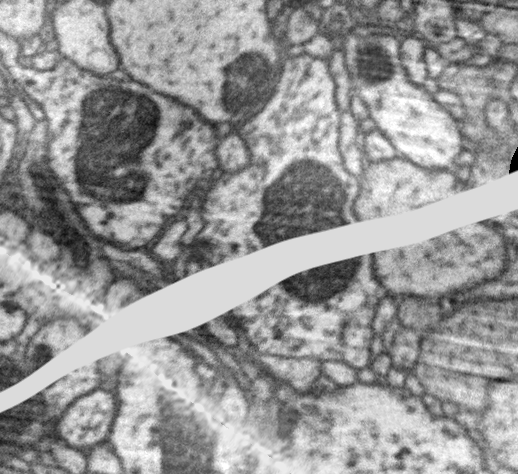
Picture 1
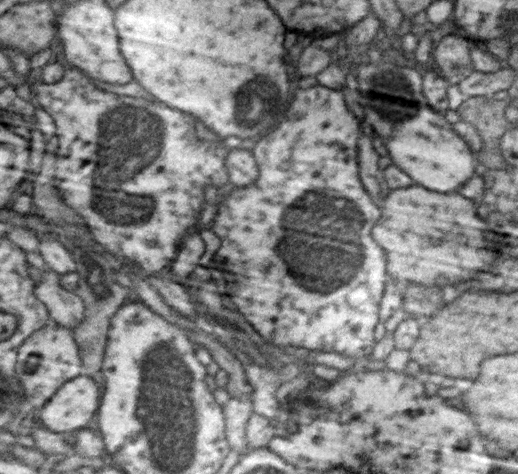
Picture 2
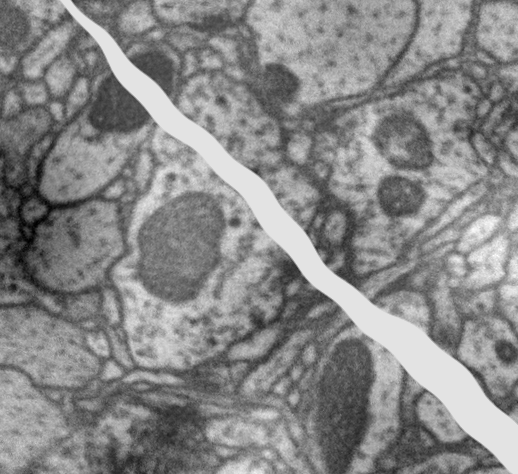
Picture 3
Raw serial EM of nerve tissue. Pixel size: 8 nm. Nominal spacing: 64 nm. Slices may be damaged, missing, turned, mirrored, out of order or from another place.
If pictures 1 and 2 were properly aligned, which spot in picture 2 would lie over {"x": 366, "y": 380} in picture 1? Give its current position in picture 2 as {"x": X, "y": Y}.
{"x": 368, "y": 367}

